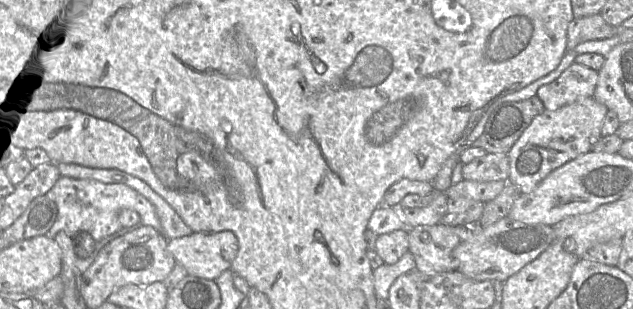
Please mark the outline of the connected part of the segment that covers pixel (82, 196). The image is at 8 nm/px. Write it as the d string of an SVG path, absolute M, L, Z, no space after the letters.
M61 176L46 193L58 207L58 215L47 236L54 239L56 234L64 231L71 238L80 231L88 232L97 242L117 232L123 226L118 216L123 209L132 209L140 216L139 225L149 225L161 230L160 220L154 205L142 194L124 183L104 183L94 179L75 179Z

